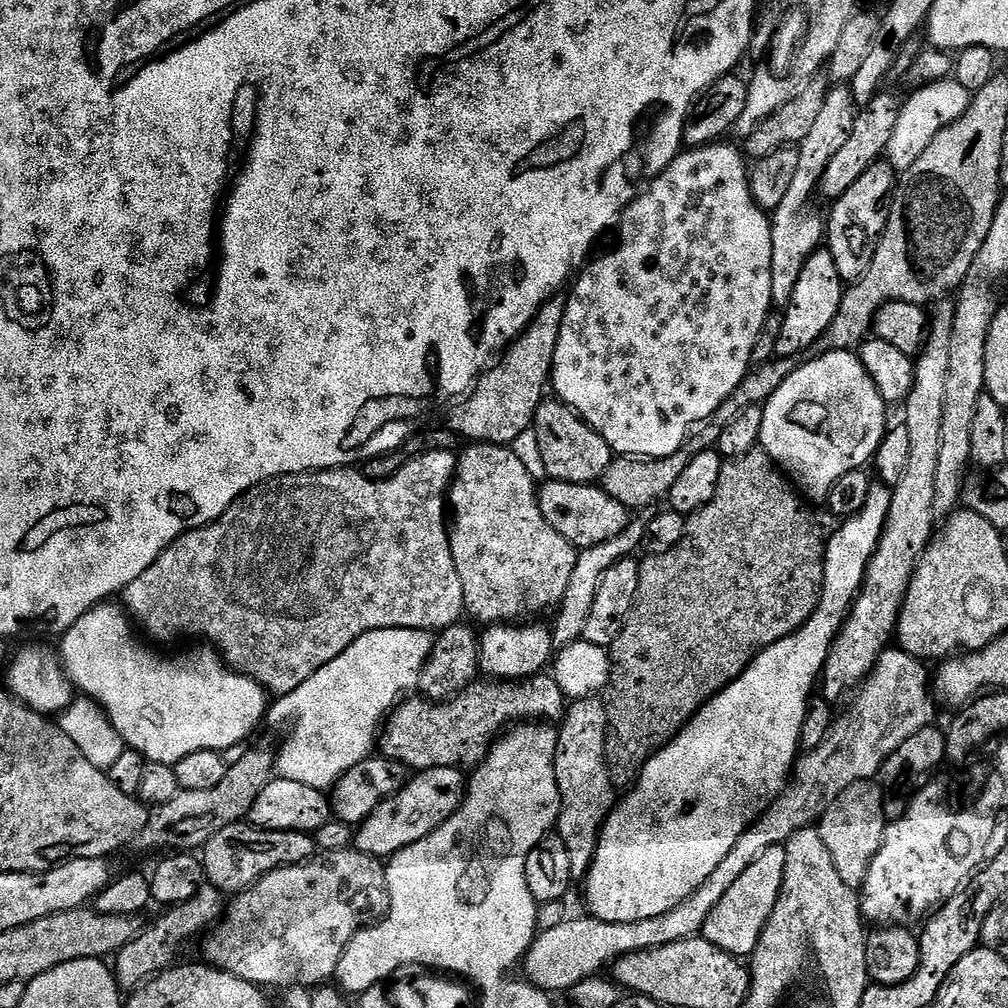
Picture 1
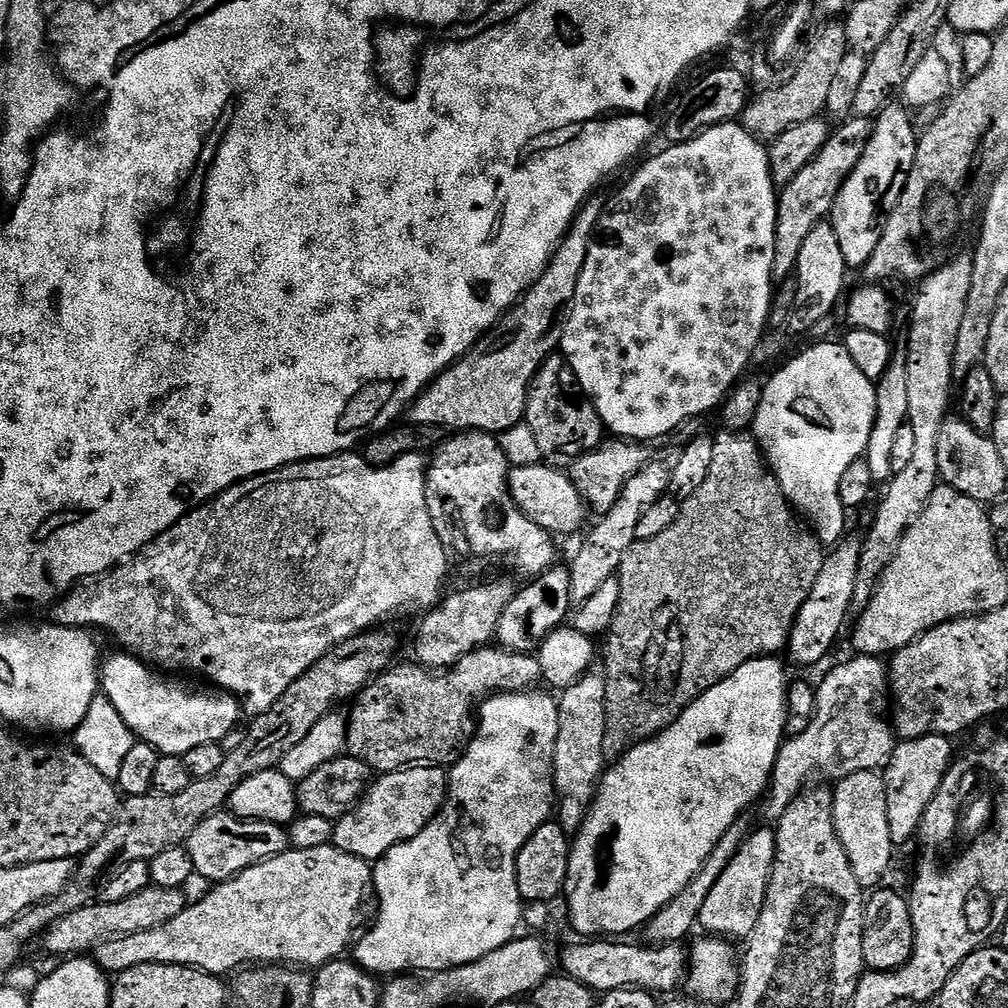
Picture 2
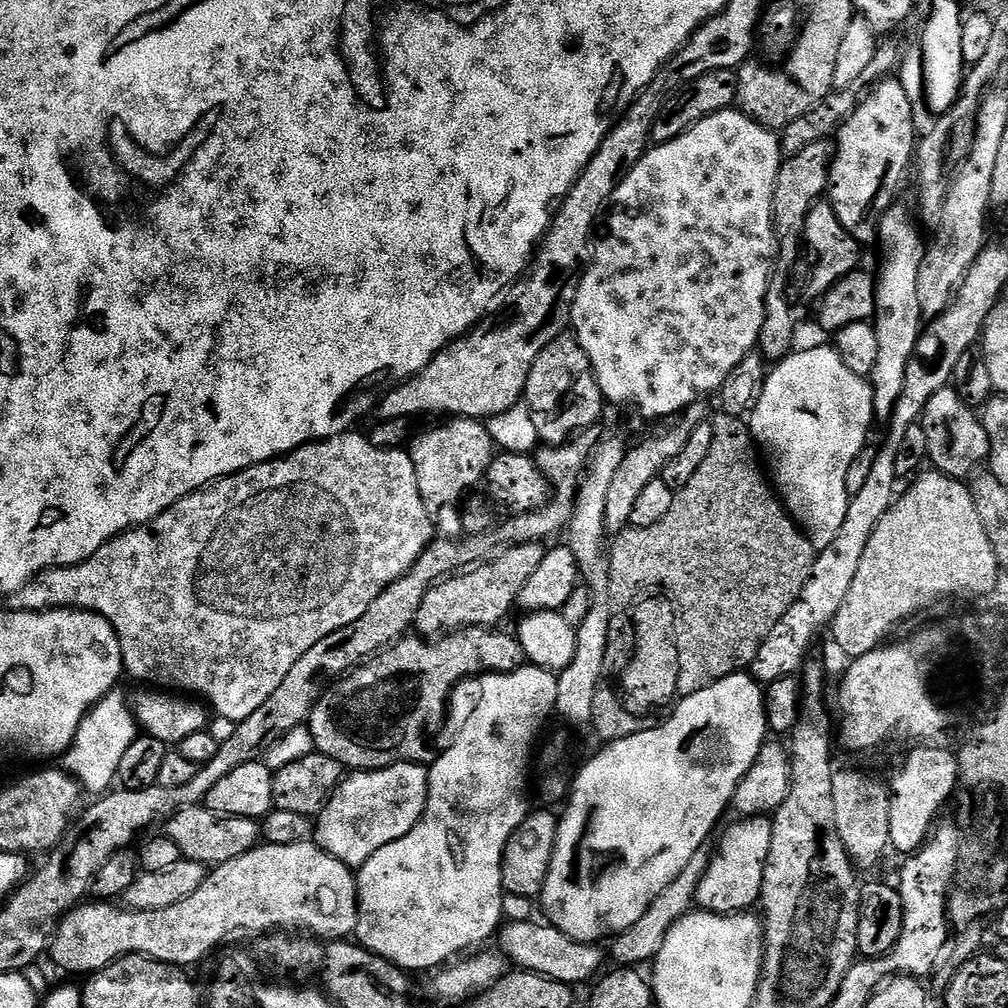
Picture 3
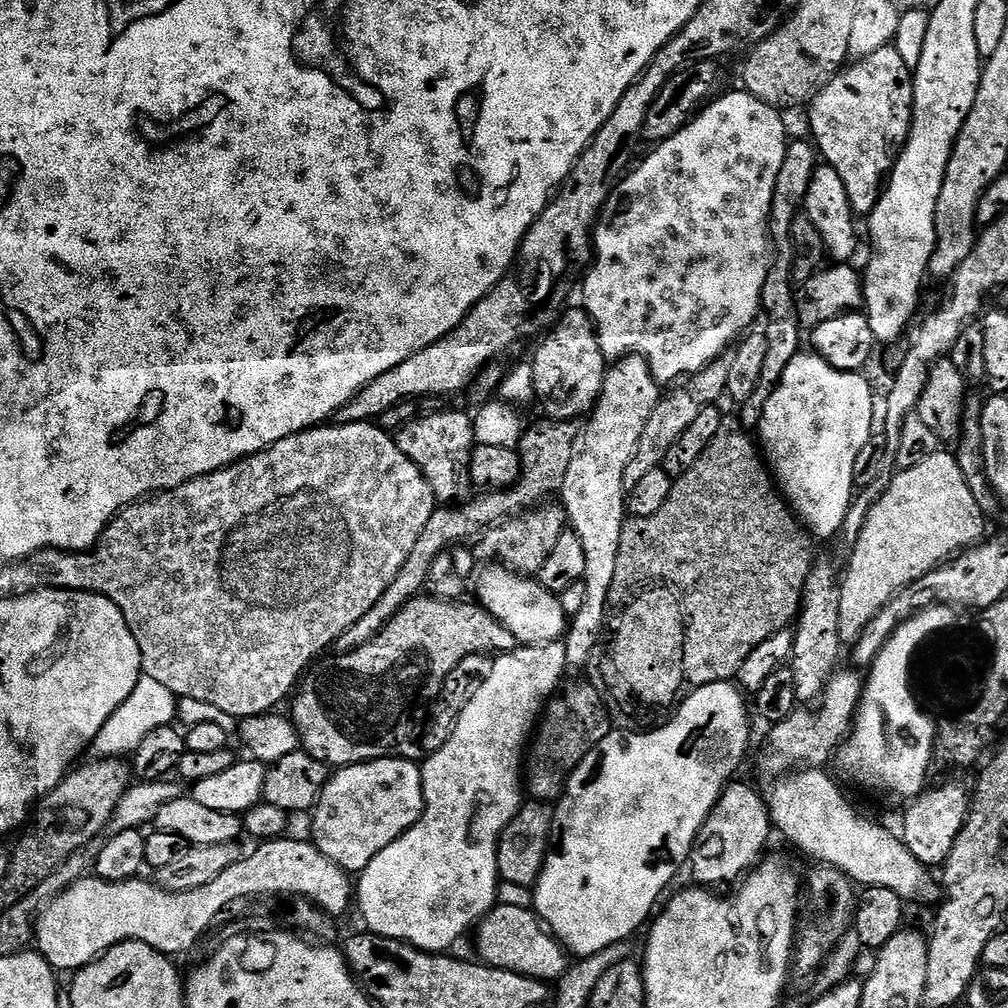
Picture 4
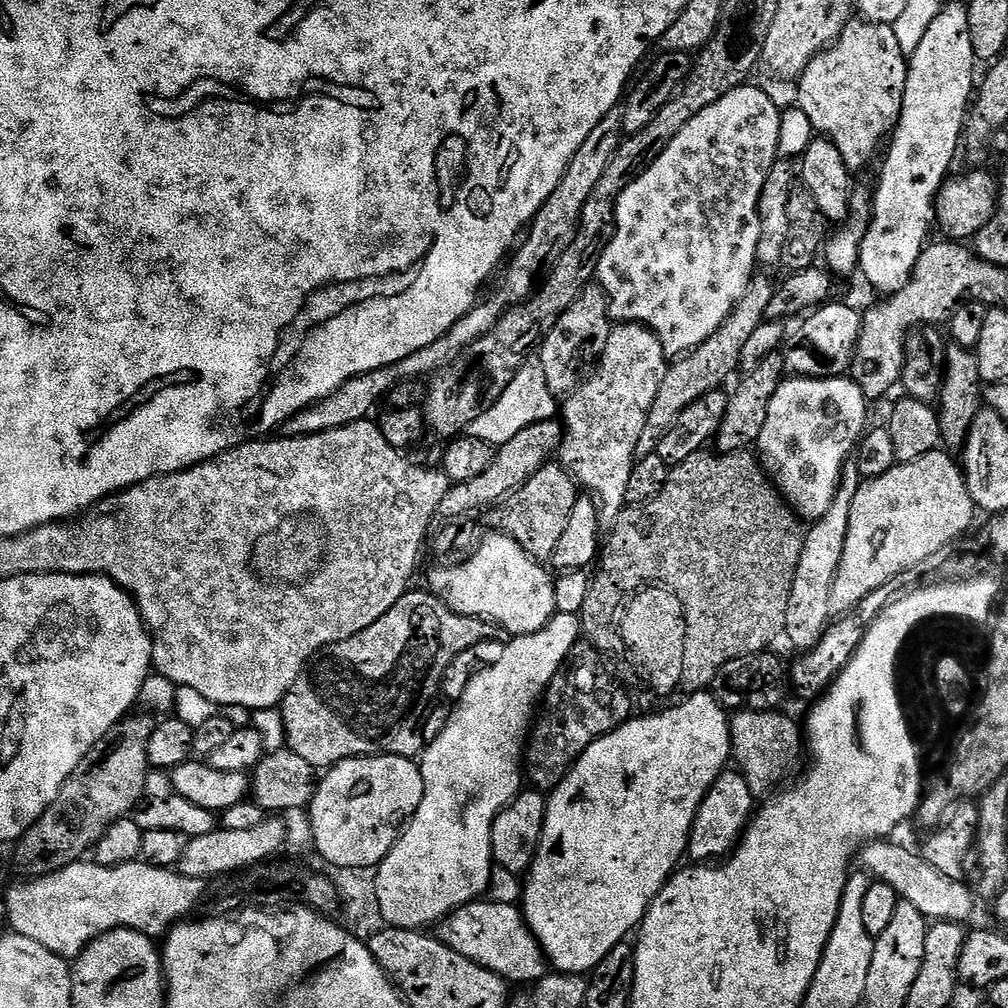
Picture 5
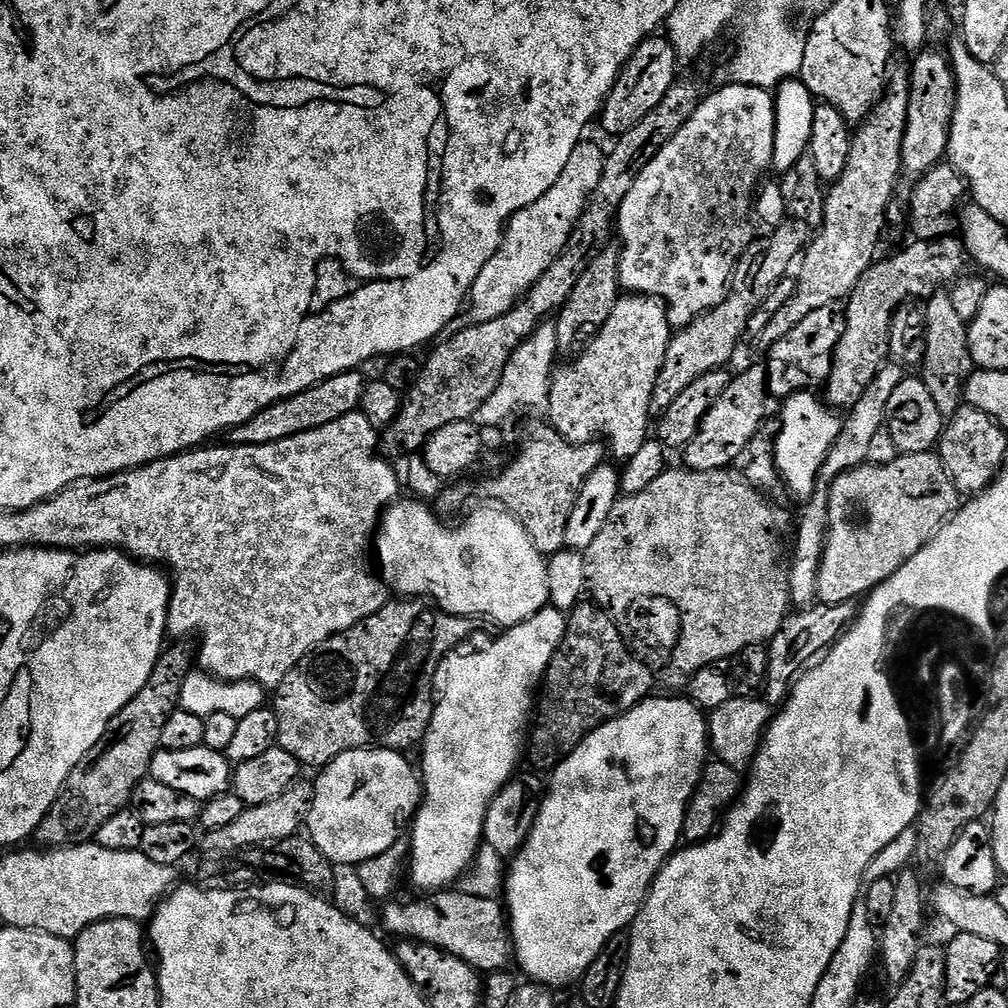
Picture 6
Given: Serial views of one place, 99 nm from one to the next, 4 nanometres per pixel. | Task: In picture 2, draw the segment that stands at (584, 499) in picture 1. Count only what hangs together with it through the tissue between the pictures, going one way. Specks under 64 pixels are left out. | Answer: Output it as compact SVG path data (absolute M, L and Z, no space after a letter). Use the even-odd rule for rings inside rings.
M544 462L539 463L520 464L517 468L515 465L509 471L508 492L511 503L525 512L539 528L544 528L557 537L568 536L571 532L578 531L580 527L583 529L586 505L582 494L578 494L571 475L559 467L549 466Z

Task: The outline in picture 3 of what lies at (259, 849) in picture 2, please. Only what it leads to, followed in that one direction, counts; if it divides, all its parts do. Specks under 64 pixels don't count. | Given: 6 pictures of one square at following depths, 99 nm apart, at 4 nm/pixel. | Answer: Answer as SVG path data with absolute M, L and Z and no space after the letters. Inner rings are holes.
M203 806L184 808L186 809L177 816L175 813L166 824L166 835L178 842L183 859L193 860L205 866L219 866L251 852L261 843L261 825L251 816L223 816Z

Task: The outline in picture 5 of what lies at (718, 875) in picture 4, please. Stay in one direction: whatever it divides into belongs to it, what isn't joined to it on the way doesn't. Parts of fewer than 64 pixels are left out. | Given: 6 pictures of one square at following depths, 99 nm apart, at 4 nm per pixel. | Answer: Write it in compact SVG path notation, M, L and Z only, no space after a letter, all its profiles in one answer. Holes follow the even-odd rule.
M721 772L698 806L698 814L694 818L692 833L688 839L687 859L692 862L720 862L731 856L740 837L744 835L757 804L757 797L753 796L743 772Z

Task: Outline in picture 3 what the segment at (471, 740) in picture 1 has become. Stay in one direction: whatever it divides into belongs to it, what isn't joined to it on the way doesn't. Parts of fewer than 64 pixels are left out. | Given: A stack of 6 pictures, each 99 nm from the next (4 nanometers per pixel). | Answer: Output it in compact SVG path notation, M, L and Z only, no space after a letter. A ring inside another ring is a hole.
M495 627L461 628L443 638L432 639L412 634L381 652L378 658L347 673L337 683L341 684L325 700L317 703L308 718L307 727L312 728L312 736L316 739L315 749L323 756L334 758L348 770L388 768L391 764L431 765L438 755L437 749L432 749L432 739L444 724L444 711L456 683L479 672L503 674L525 667L526 657L519 639L496 631L500 630Z

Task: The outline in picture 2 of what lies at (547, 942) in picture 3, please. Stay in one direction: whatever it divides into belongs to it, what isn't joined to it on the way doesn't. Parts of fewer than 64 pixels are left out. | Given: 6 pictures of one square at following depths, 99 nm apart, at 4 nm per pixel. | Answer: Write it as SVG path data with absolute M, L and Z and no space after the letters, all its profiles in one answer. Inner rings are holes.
M592 938L589 939L587 942L580 942L584 944L572 944L569 946L568 949L565 950L561 956L558 956L558 960L564 963L563 971L567 973L567 975L573 976L578 982L582 982L587 988L592 989L593 992L597 994L603 994L609 992L610 990L622 990L623 988L640 988L644 992L651 992L653 994L661 994L660 992L672 992L675 990L676 987L683 985L686 980L686 973L688 970L688 965L690 963L690 956L687 951L683 952L683 947L680 944L662 944L659 946L643 946L644 948L639 948L636 944L620 944L624 943L621 942L619 939L616 938Z

